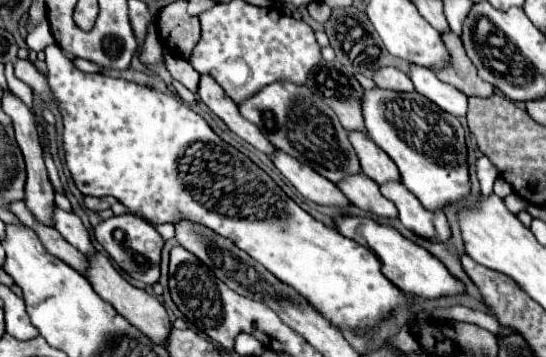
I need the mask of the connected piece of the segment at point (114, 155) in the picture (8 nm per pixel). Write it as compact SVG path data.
M56 44L48 46L44 52L48 86L58 102L64 122L62 144L66 166L76 188L84 196L114 196L130 214L140 216L154 226L190 220L214 230L268 268L278 280L298 290L298 294L302 294L338 328L348 326L354 330L370 330L382 314L390 312L390 306L406 304L406 296L380 272L380 262L368 248L314 220L292 198L288 198L264 170L214 134L208 122L190 106L184 106L176 96L162 94L124 78L84 74Z

